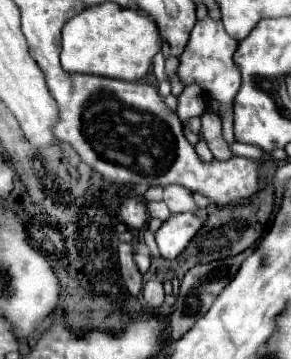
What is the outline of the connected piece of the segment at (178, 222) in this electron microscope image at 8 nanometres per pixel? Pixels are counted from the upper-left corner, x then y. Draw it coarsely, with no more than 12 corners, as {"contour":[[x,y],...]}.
{"contour":[[173,214],[155,234],[161,256],[175,260],[203,222]]}

